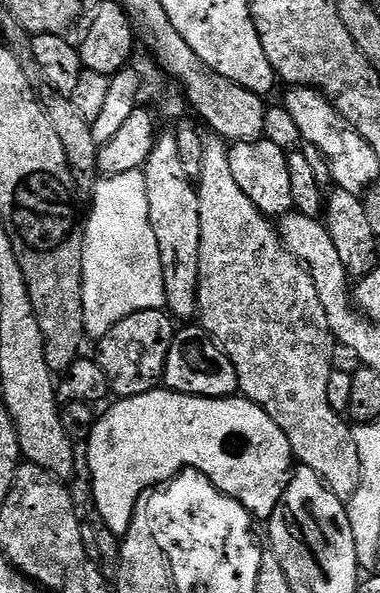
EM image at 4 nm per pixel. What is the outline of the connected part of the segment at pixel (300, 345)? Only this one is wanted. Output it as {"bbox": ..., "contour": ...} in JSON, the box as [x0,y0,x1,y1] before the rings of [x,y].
{"bbox":[197,134,361,502],"contour":[[[207,134],[202,137],[203,151],[199,158],[199,174],[197,177],[197,191],[199,194],[199,205],[201,206],[201,254],[199,255],[199,311],[197,313],[198,323],[213,337],[221,346],[221,350],[233,362],[233,370],[237,370],[239,379],[239,392],[248,400],[252,400],[277,426],[281,426],[281,434],[289,438],[291,455],[302,467],[313,470],[321,482],[339,500],[344,502],[350,500],[353,494],[357,494],[357,486],[361,486],[361,458],[357,455],[357,442],[353,442],[353,428],[350,423],[339,413],[329,406],[329,374],[333,371],[331,364],[335,360],[335,335],[329,330],[329,318],[325,306],[321,306],[321,294],[317,294],[317,286],[309,274],[309,270],[296,258],[291,251],[283,245],[279,239],[276,225],[268,217],[245,198],[241,186],[233,179],[233,169],[229,166],[229,144],[223,137],[214,134]]]}

